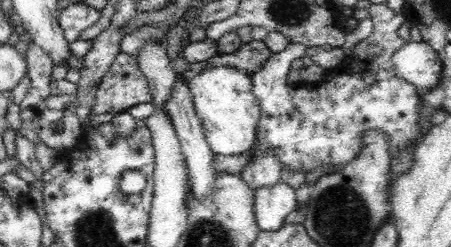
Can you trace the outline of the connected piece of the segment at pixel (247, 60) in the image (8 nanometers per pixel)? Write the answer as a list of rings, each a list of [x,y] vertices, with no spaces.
[[[260,40],[241,44],[234,52],[214,55],[206,60],[203,69],[216,65],[232,65],[247,72],[256,73],[265,64],[272,52]]]

